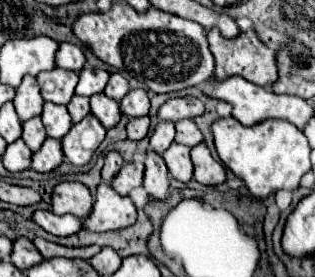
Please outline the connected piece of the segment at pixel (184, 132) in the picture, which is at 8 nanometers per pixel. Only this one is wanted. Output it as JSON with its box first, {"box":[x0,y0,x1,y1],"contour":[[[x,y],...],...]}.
{"box":[175,119,203,147],"contour":[[[193,119],[177,121],[175,127],[177,127],[177,135],[175,135],[175,141],[177,141],[177,143],[187,145],[187,147],[195,147],[197,143],[203,141],[203,135],[201,135],[201,131],[197,129],[197,125],[195,125]]]}

